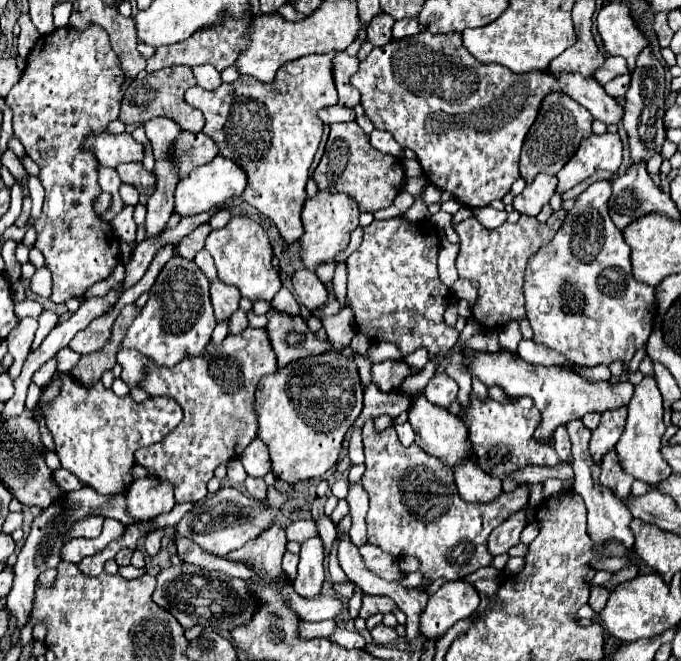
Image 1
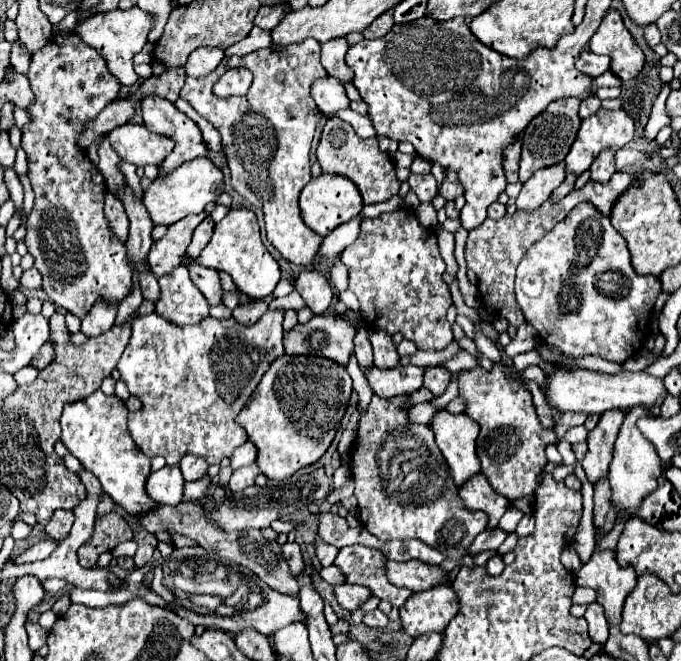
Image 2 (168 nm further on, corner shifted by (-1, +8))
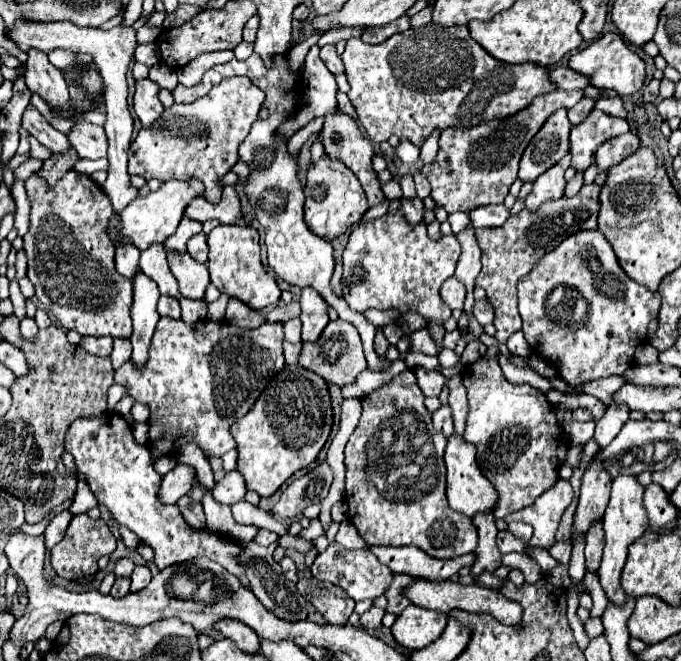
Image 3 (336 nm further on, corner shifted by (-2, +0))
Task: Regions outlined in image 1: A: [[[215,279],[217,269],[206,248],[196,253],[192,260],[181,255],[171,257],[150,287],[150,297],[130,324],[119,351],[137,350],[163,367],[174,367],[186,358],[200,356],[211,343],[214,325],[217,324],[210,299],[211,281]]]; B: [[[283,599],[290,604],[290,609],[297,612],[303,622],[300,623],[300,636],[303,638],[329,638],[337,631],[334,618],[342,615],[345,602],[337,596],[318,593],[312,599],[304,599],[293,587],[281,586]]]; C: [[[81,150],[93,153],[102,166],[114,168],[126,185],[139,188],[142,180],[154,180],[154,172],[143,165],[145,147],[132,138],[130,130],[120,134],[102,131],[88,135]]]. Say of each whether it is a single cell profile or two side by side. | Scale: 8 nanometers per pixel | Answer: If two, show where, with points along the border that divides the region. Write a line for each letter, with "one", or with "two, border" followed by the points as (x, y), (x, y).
A: two, border (193, 259), (197, 267), (210, 281)
B: two, border (333, 619), (328, 618), (313, 622), (303, 621)
C: two, border (142, 161), (124, 162), (114, 168)

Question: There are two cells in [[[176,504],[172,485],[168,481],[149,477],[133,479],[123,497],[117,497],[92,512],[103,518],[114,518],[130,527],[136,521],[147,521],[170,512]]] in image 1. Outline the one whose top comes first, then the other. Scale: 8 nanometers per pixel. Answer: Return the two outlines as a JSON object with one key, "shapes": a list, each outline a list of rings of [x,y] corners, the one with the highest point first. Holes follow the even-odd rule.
{"shapes":[[[[149,477],[133,479],[125,490],[127,514],[134,521],[147,521],[170,512],[176,504],[172,485],[168,481]]],[[[117,497],[110,501],[107,501],[107,504],[102,505],[101,508],[92,512],[93,515],[102,515],[103,518],[114,518],[118,520],[121,524],[130,527],[130,525],[136,521],[127,514],[127,507],[125,497]]]]}

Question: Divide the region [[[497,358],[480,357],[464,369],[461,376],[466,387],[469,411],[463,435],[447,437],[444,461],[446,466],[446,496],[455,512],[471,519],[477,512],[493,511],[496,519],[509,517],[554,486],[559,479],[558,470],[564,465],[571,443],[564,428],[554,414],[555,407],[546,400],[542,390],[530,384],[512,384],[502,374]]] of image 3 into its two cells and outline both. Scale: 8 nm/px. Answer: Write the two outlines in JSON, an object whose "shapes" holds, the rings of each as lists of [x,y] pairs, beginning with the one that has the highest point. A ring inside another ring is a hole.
{"shapes":[[[[480,357],[464,369],[461,379],[469,403],[463,435],[468,443],[476,445],[480,471],[496,489],[494,517],[503,519],[527,508],[554,486],[571,443],[544,392],[527,383],[508,382],[498,363],[496,357]]],[[[452,434],[447,437],[444,461],[446,466],[446,496],[448,504],[455,512],[460,512],[471,519],[477,512],[493,511],[497,501],[496,489],[480,471],[476,461],[476,445],[468,443],[464,435]]]]}

